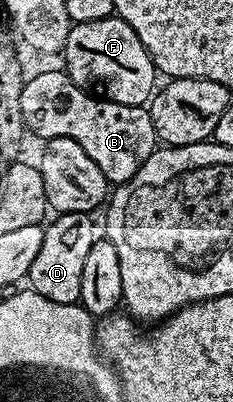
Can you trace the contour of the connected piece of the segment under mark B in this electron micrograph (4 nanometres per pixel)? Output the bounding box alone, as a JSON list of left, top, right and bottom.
[21,69,157,183]

